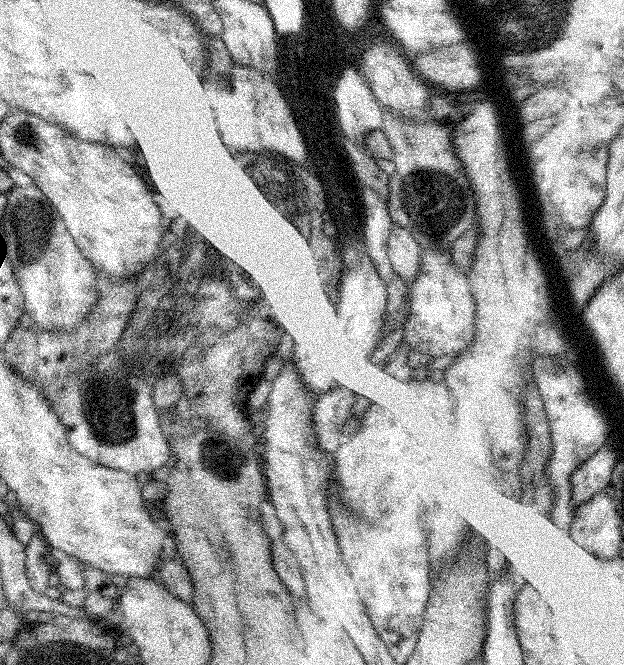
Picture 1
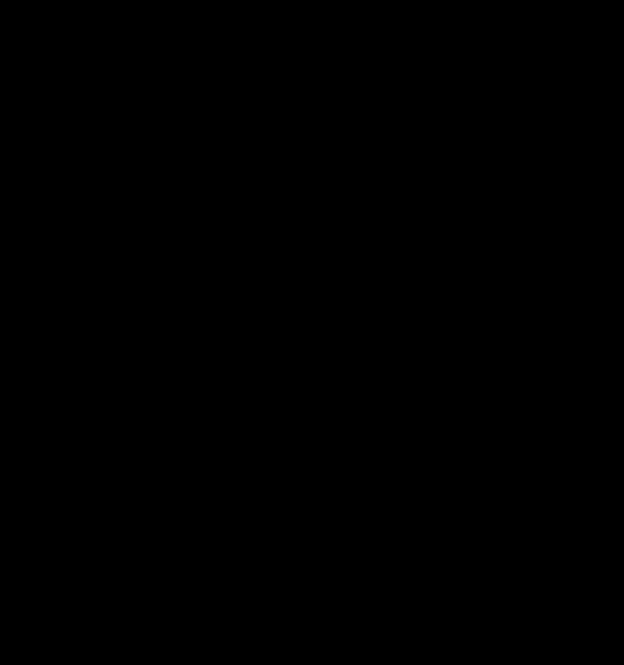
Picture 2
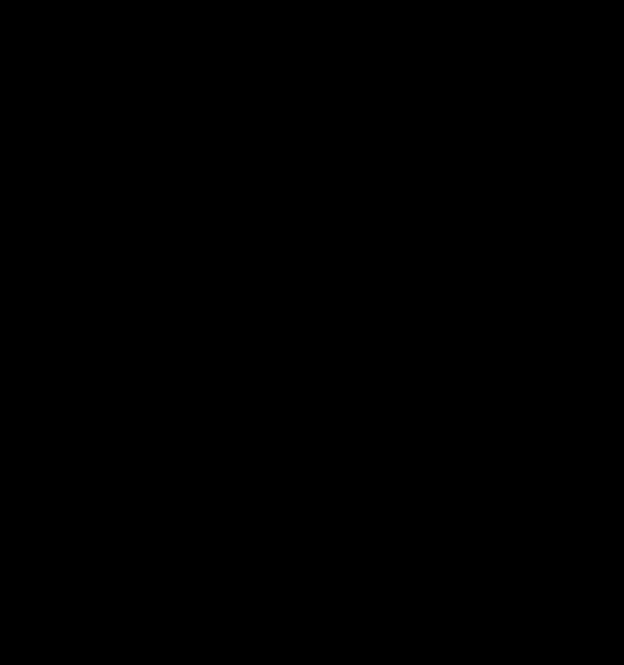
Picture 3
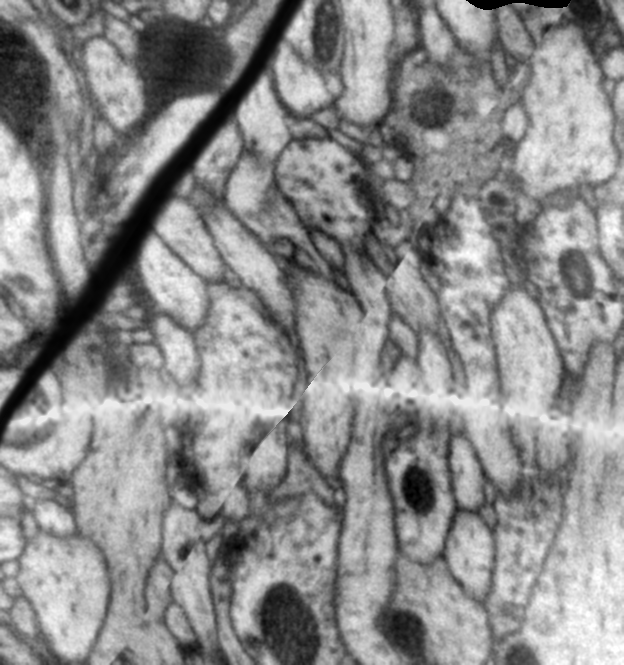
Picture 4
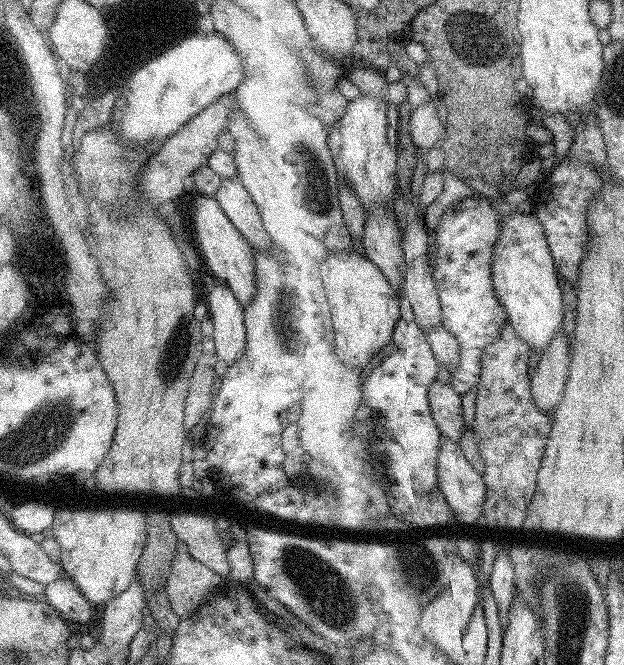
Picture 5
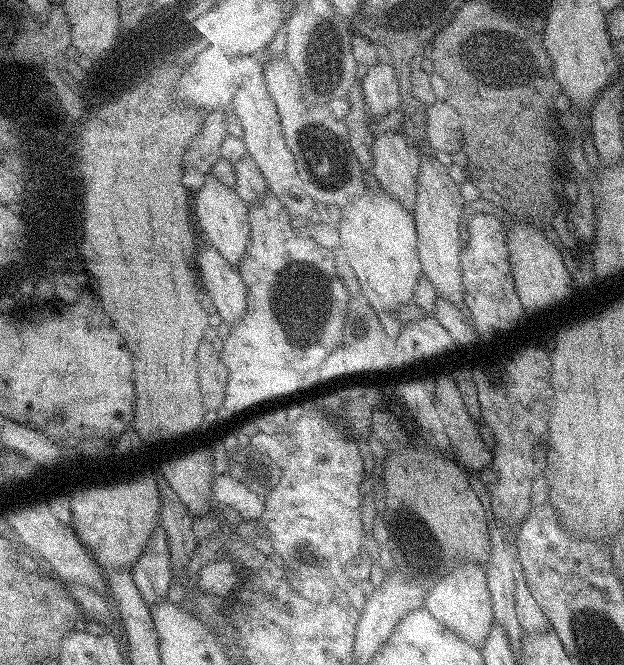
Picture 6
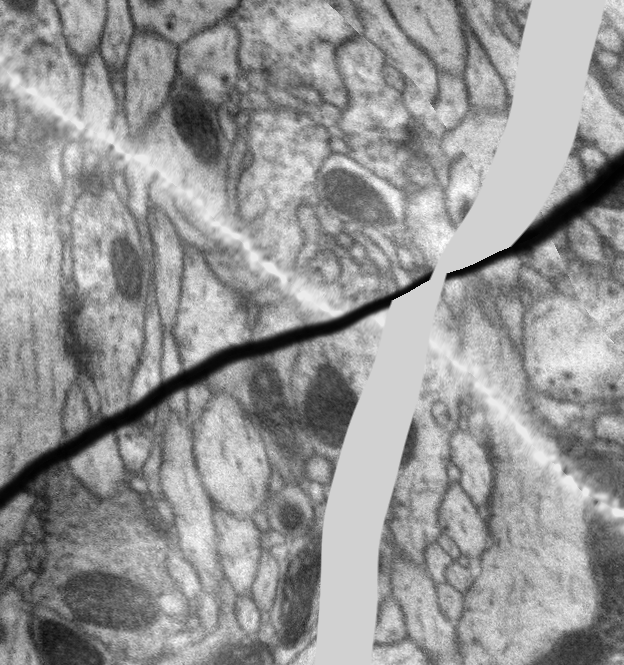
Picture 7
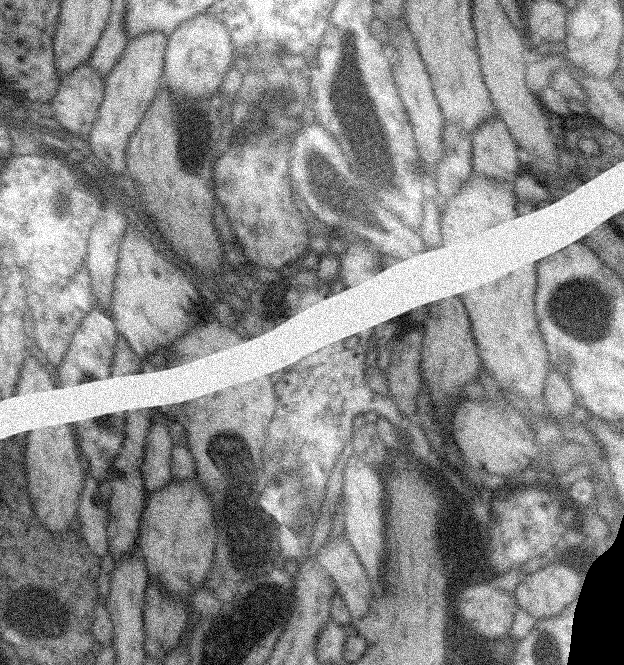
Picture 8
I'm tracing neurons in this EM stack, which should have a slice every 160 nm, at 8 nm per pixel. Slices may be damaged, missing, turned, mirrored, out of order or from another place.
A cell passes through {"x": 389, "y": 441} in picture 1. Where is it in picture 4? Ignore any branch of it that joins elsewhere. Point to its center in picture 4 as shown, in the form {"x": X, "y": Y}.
{"x": 327, "y": 424}

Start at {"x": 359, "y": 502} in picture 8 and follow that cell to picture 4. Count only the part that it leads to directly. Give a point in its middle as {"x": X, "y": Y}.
{"x": 180, "y": 348}

